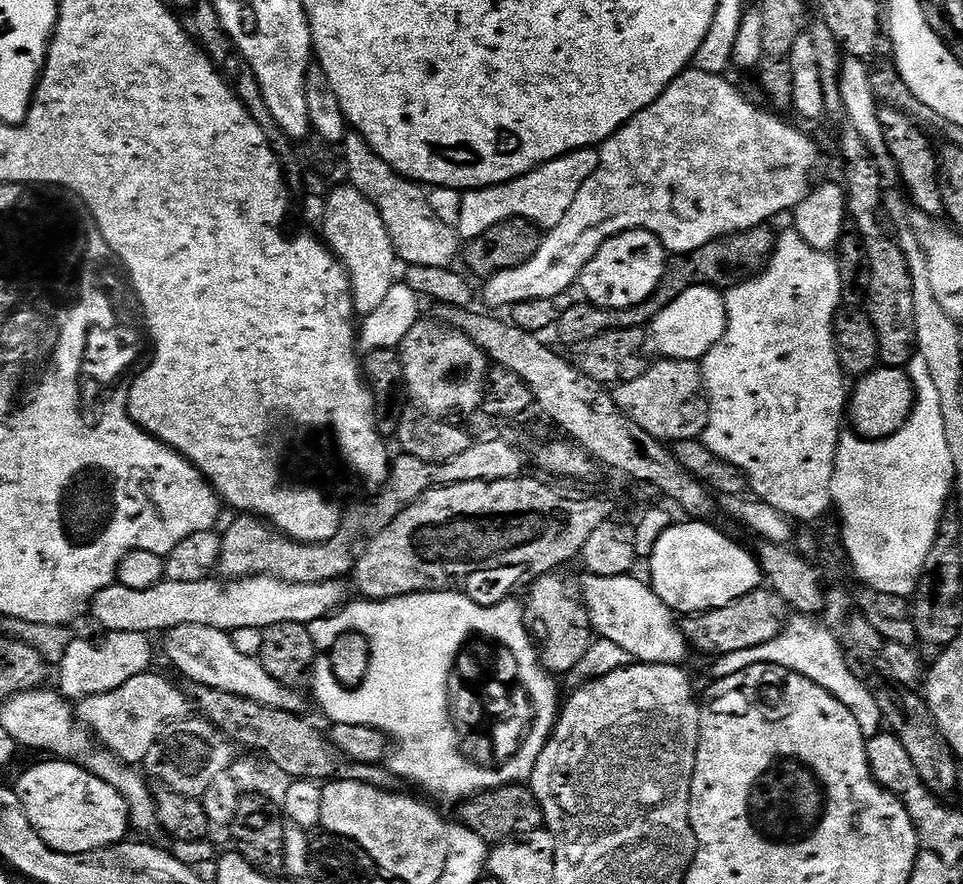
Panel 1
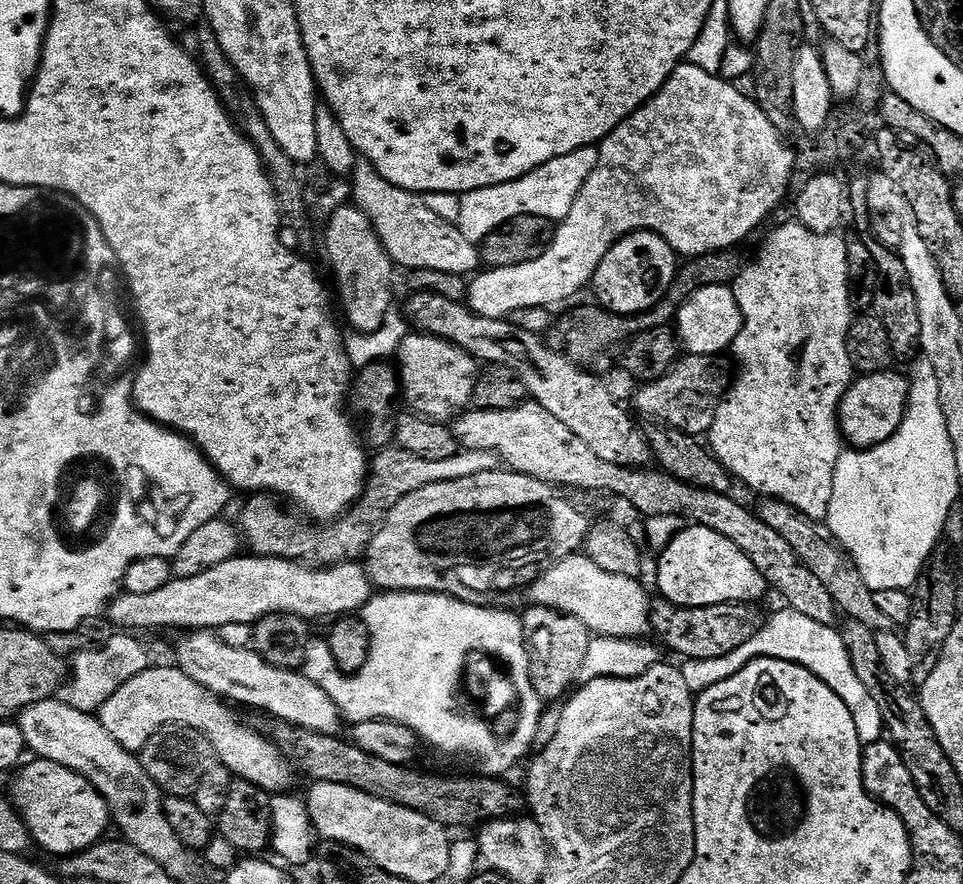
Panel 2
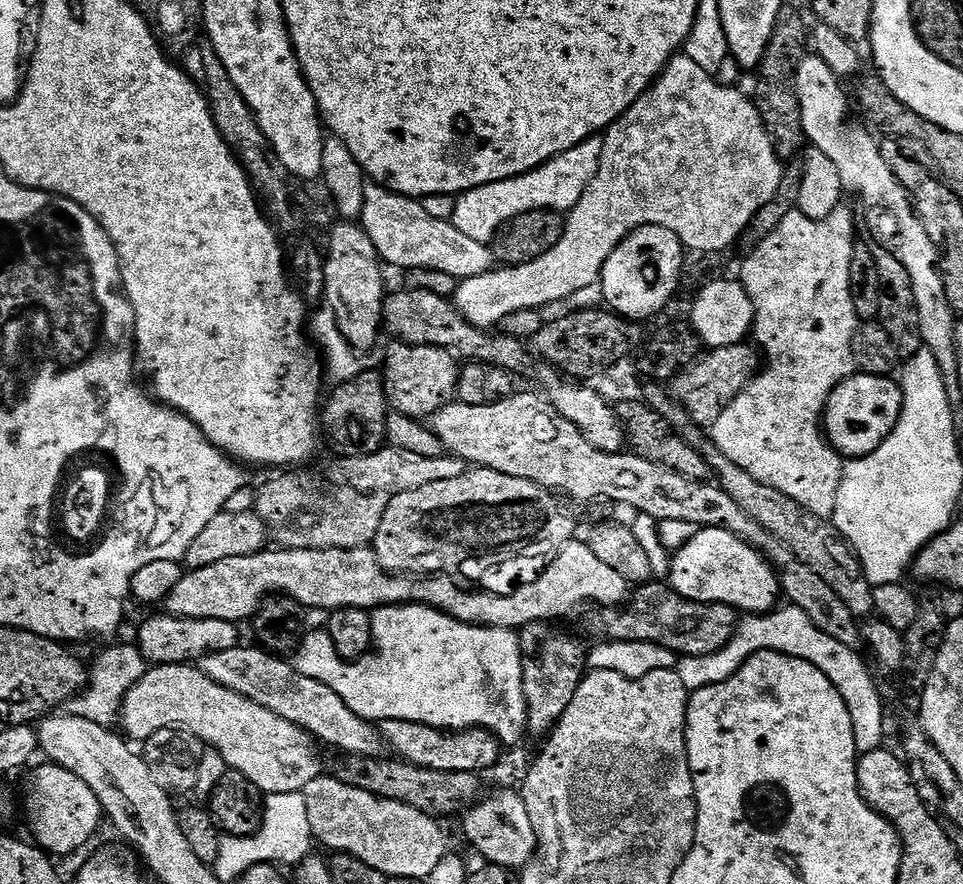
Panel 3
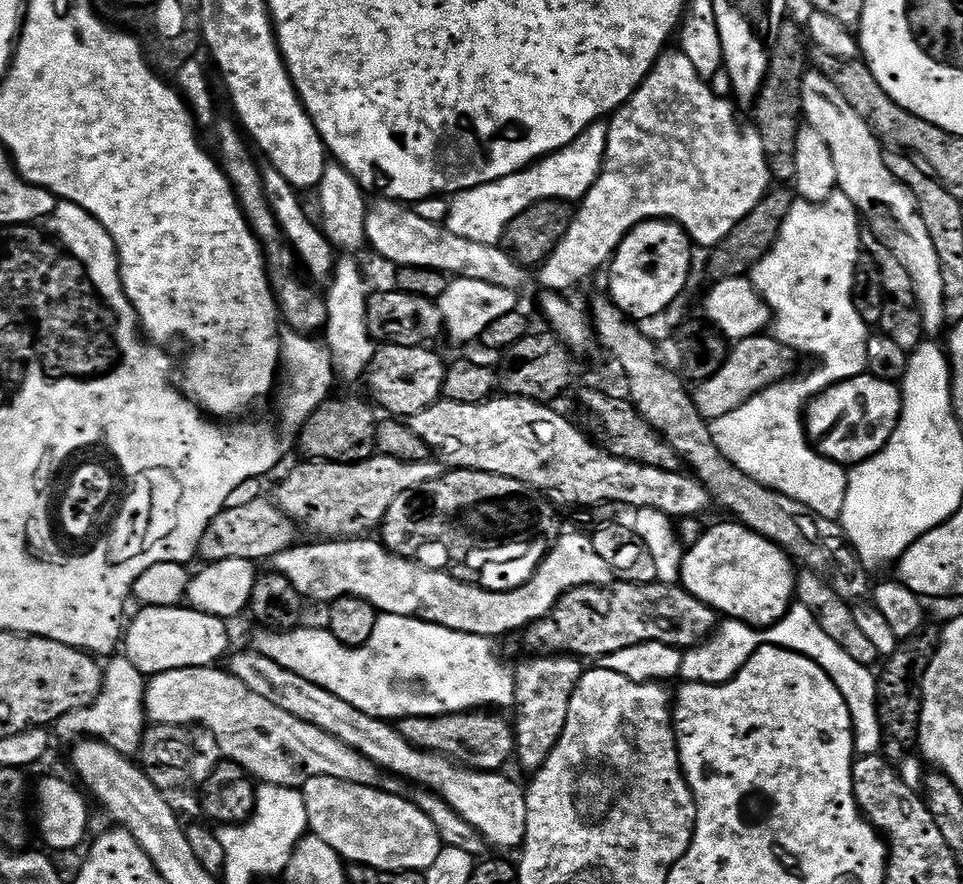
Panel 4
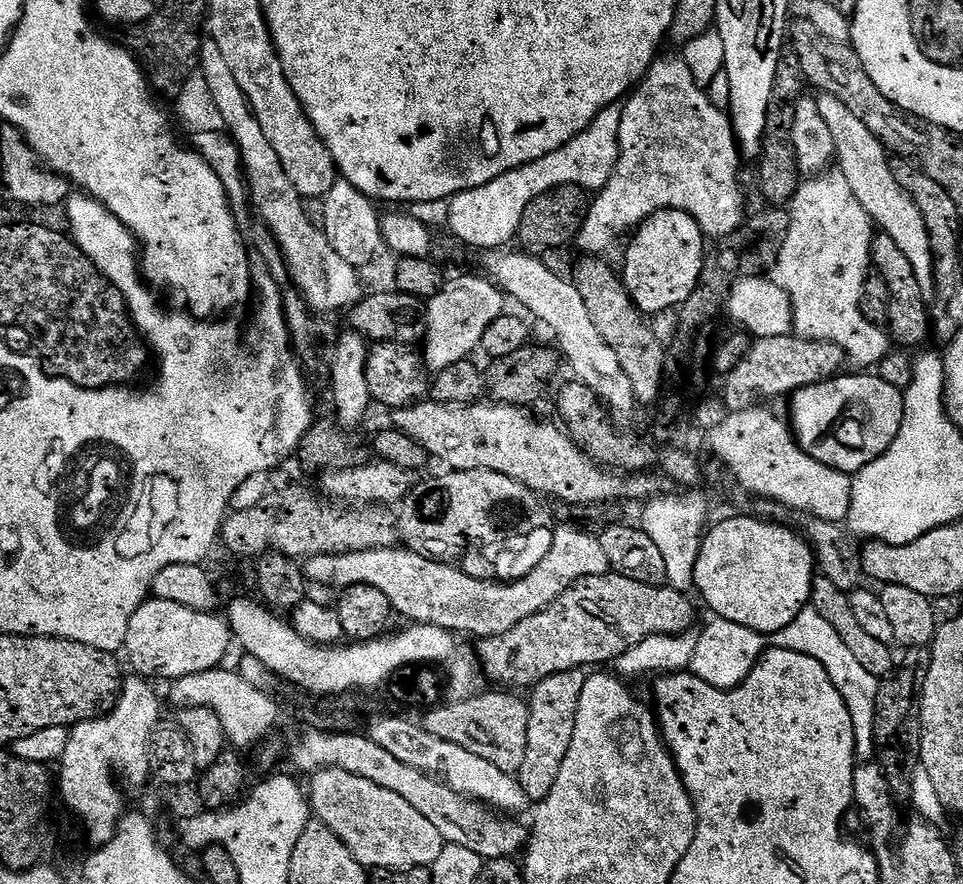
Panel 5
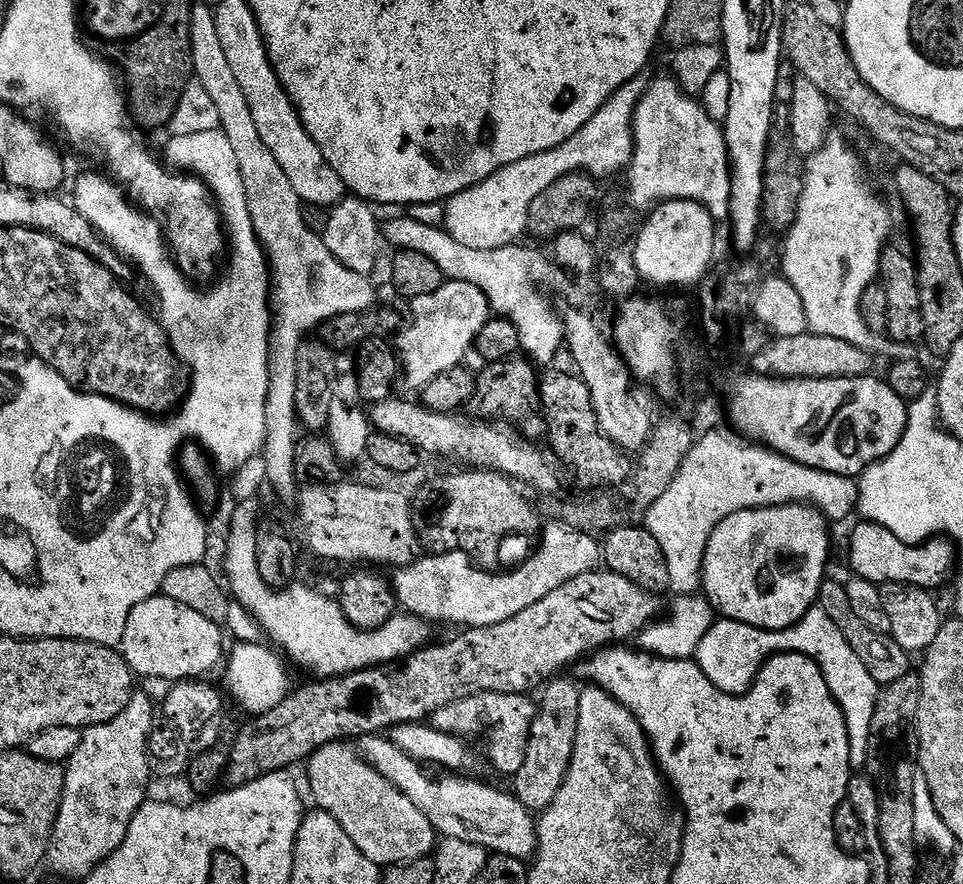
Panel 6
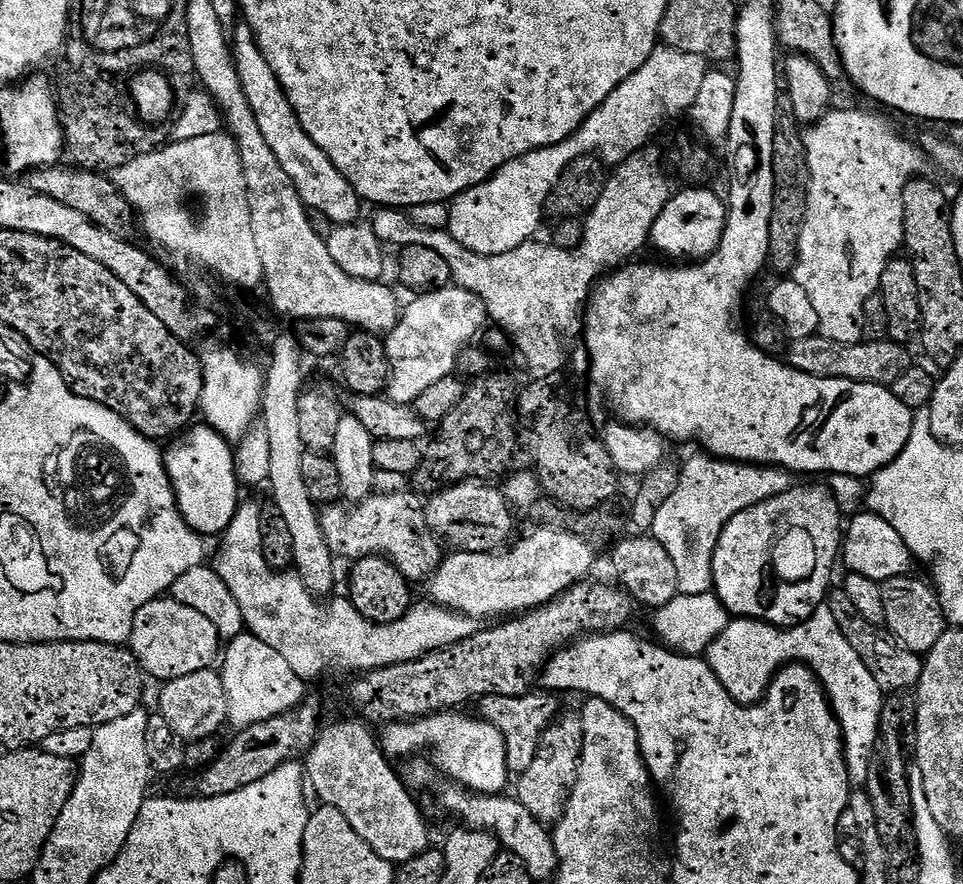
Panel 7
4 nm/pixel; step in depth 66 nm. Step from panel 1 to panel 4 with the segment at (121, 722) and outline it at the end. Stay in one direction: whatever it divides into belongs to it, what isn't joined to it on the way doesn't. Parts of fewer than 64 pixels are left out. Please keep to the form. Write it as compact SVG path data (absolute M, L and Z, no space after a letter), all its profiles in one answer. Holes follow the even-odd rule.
M213 666L166 670L166 674L151 677L144 689L145 717L153 725L200 724L196 726L202 726L203 731L218 738L221 757L242 766L253 781L260 784L303 789L310 778L325 776L385 792L401 791L401 781L391 774L386 775L384 769L370 762L370 758L358 754L358 750L324 730L294 718L294 714L286 714L282 706L274 706L274 702L262 698L262 694L254 694L254 690L231 671L222 669Z

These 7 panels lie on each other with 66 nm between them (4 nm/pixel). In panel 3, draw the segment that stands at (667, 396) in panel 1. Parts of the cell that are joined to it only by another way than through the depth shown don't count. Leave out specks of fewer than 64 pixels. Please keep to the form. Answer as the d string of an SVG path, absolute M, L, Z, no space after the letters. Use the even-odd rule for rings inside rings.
M748 342L705 351L691 366L672 379L671 399L687 412L693 424L710 426L716 421L718 414L722 414L727 404L757 375L761 364L757 349Z

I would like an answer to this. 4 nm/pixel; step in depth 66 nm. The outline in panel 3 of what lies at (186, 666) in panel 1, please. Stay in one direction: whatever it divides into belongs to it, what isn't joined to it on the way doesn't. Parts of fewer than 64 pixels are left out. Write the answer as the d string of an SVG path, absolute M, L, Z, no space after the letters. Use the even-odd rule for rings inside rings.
M237 646L221 652L210 652L200 657L198 667L218 686L232 690L238 694L258 702L258 706L266 706L274 714L286 718L286 722L294 722L304 732L310 733L321 745L329 744L337 748L337 753L350 756L367 756L376 758L385 751L386 745L381 740L377 729L369 721L364 720L330 686L322 686L322 682L314 682L314 678L306 678L306 674L298 674L298 670L287 659L271 652L265 652L259 646L244 648Z

